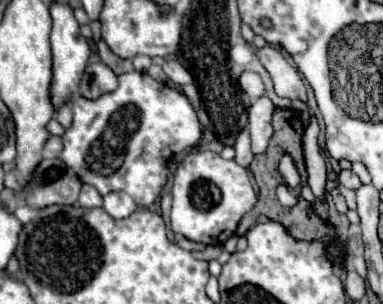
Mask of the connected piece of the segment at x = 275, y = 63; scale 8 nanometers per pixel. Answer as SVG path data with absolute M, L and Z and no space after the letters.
M267 44L257 50L257 58L263 64L263 68L269 72L277 96L291 98L291 100L293 98L307 100L305 84L303 84L299 72L281 56L281 52L277 48Z

